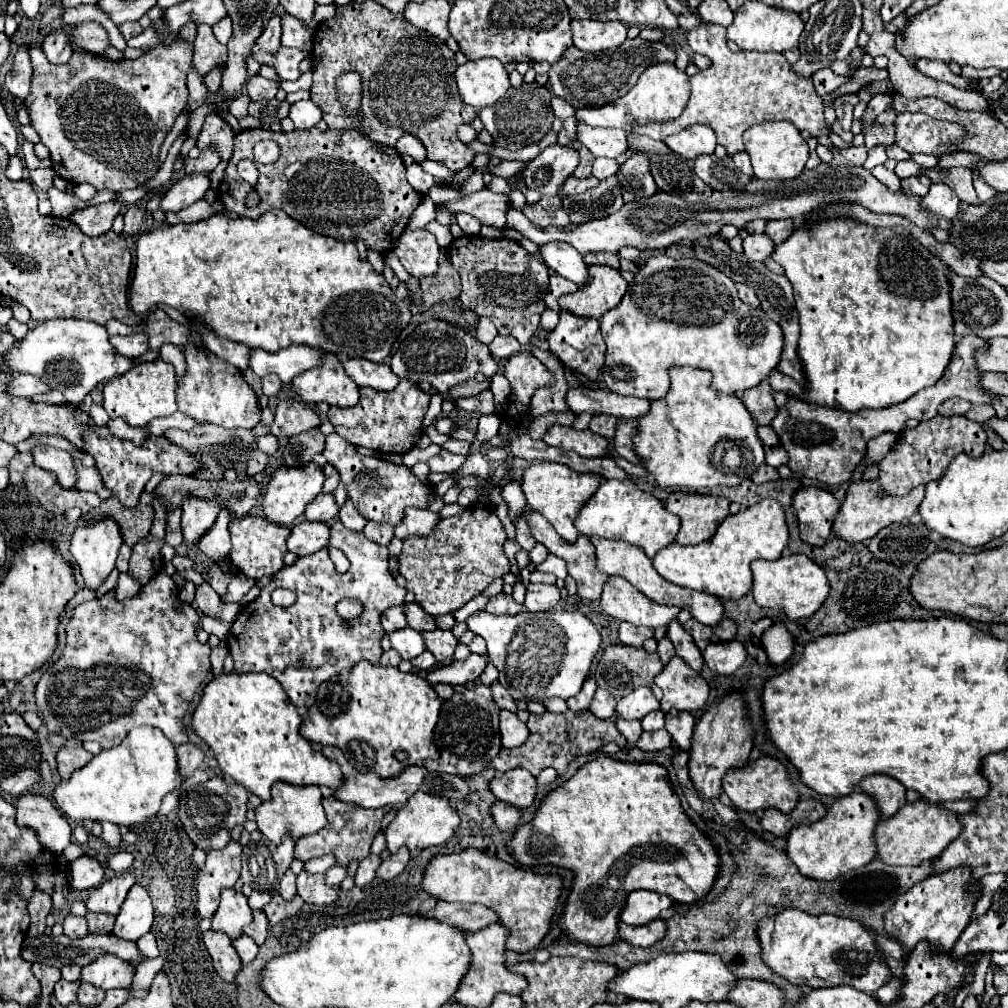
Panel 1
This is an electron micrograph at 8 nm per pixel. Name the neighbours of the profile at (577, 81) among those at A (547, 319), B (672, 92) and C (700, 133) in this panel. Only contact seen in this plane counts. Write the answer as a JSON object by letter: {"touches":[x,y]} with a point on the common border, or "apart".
{"A":"apart","B":{"touches":[630,87]},"C":"apart"}

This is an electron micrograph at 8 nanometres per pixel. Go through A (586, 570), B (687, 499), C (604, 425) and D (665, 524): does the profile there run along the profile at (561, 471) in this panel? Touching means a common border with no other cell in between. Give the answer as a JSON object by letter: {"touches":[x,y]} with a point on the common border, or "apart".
{"A":{"touches":[553,526]},"B":"apart","C":"apart","D":{"touches":[583,506]}}

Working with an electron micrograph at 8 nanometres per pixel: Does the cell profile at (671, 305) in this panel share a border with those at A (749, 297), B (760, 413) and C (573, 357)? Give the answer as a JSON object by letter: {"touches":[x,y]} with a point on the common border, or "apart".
{"A":{"touches":[742,300]},"B":{"touches":[753,386]},"C":{"touches":[606,349]}}

